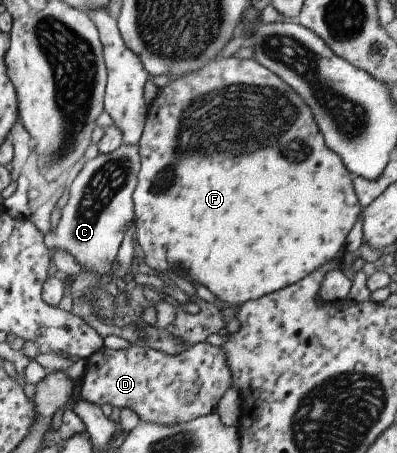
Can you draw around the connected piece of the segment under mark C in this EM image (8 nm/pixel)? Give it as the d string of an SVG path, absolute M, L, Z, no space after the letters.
M120 145L108 154L98 154L83 164L69 184L68 199L56 226L44 234L44 246L69 253L98 279L114 262L124 232L133 222L132 193L138 172L138 145Z

